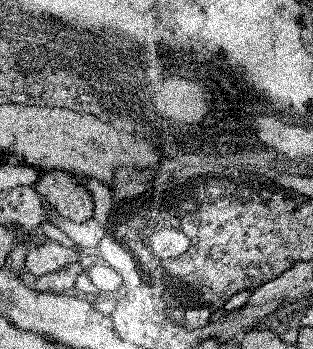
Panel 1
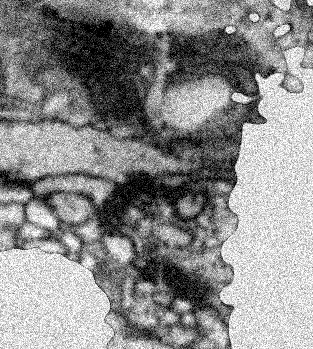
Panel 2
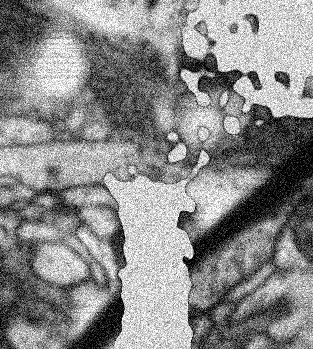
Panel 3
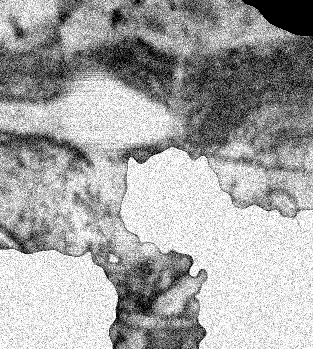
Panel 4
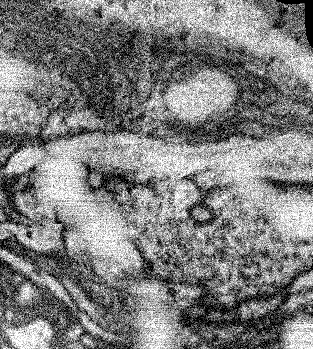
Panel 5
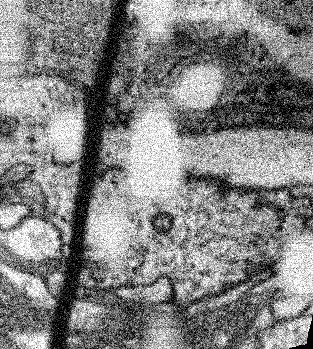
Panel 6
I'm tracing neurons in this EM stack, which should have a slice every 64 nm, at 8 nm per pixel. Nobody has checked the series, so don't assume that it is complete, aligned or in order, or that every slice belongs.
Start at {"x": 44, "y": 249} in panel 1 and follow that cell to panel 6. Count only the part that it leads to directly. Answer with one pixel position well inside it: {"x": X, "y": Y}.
{"x": 37, "y": 239}

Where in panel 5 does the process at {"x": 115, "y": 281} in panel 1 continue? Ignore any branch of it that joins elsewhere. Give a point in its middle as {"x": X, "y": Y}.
{"x": 35, "y": 194}

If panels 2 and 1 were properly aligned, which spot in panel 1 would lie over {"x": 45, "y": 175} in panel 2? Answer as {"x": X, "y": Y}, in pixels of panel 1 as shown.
{"x": 58, "y": 161}

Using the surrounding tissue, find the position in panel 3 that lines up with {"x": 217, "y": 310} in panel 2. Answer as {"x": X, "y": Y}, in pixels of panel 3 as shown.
{"x": 194, "y": 302}

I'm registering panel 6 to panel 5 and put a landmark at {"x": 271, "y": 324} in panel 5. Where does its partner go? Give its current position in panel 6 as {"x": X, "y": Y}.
{"x": 231, "y": 317}

